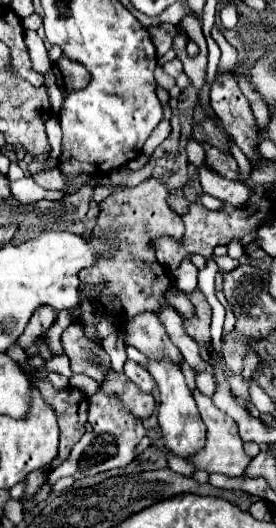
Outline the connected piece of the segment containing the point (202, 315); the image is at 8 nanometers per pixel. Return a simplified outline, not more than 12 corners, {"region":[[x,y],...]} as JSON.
{"region":[[199,288],[185,292],[195,306],[183,328],[199,344],[211,342],[211,306]]}

